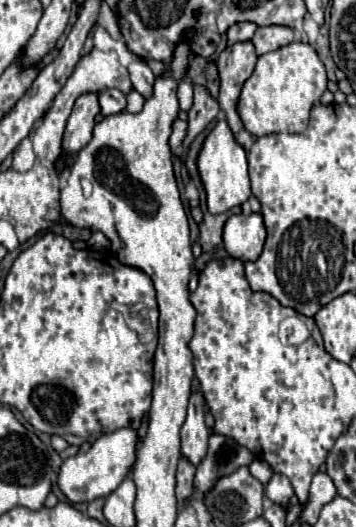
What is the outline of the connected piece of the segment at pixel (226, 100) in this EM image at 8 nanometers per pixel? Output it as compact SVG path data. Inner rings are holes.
M241 42L235 46L225 48L219 54L219 78L221 78L221 92L219 92L219 106L225 112L227 124L235 136L245 128L241 124L241 116L237 112L237 100L241 96L241 88L245 80L253 74L257 64L257 54L251 42Z

